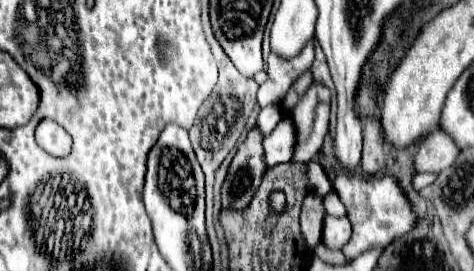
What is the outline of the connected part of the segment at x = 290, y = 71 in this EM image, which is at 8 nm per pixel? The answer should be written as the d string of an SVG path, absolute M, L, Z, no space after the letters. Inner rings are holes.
M308 41L308 45L292 59L284 59L276 53L268 55L268 79L258 89L258 103L260 107L266 107L270 103L280 101L290 85L312 67L314 61L314 41Z

